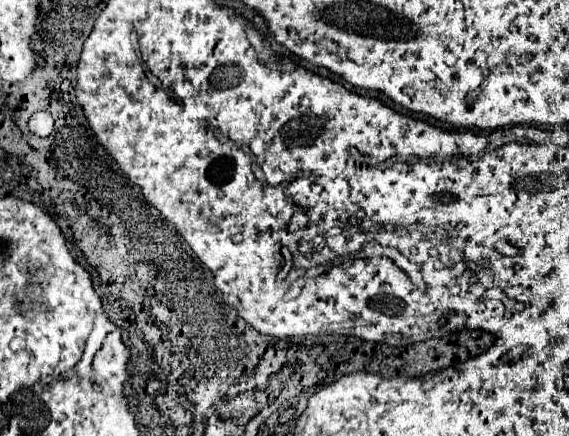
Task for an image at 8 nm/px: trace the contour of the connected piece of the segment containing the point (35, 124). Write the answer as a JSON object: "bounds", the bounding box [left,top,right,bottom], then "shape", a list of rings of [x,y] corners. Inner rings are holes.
{"bounds":[28,111,54,137],"shape":[[[44,111],[42,115],[32,117],[28,127],[30,127],[30,131],[34,131],[40,137],[48,137],[54,131],[54,117],[48,111]]]}

